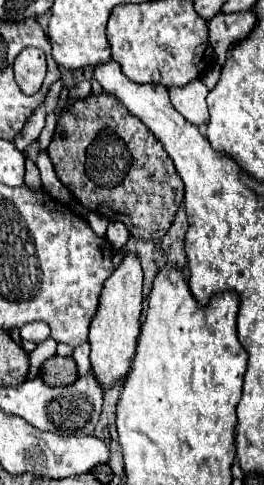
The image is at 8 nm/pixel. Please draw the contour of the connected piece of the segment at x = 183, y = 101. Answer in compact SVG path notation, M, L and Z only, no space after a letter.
M194 80L186 86L172 86L168 88L174 108L194 126L202 126L208 122L208 108L206 108L206 96L208 86L202 80Z

